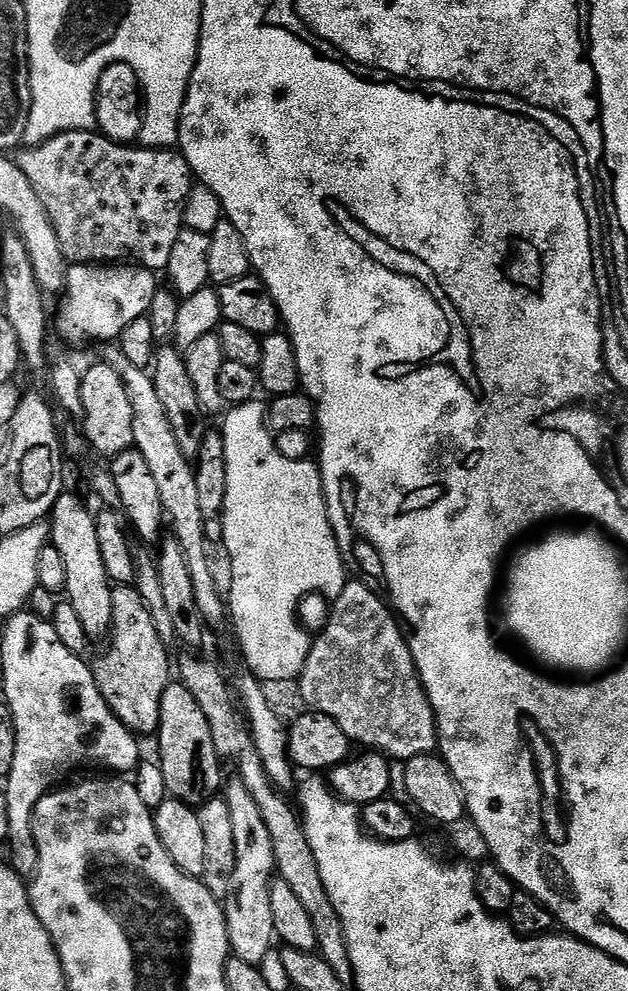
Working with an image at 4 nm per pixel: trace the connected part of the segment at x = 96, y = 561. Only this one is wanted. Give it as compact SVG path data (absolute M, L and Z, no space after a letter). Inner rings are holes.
M71 490L60 493L59 498L54 502L50 513L50 543L62 554L66 566L66 602L74 606L78 619L82 621L82 627L90 638L96 636L107 637L112 627L112 589L114 587L106 574L106 566L102 562L102 549L98 547L98 526L96 516L88 513L88 508L75 496Z

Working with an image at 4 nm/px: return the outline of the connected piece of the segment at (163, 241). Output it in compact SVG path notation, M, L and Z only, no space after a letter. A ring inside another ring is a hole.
M96 130L63 132L41 144L25 147L20 154L18 163L22 174L34 186L34 194L38 194L50 218L54 234L58 234L65 261L72 264L131 262L141 268L167 269L174 241L185 227L184 207L194 185L192 167L183 154L167 148L116 143Z

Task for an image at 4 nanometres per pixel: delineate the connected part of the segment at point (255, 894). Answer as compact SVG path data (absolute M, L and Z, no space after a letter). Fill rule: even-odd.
M232 778L229 784L227 781L222 796L230 806L234 850L238 853L234 878L230 878L230 894L222 902L228 927L228 947L235 959L259 966L266 954L274 948L274 941L277 939L273 907L270 906L272 881L277 875L274 842L270 842L270 830L266 830L266 822L258 810L258 802L254 802L250 790L246 790L239 778Z

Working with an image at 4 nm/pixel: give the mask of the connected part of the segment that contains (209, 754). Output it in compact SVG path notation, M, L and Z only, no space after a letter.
M169 683L168 689L162 694L159 736L158 763L165 778L167 795L173 800L181 800L183 804L193 806L217 799L222 788L222 780L220 784L222 761L218 750L214 750L210 722L206 722L206 714L202 714L202 706L198 706L198 698L194 698L194 694L190 694L190 690L186 690L184 684Z

